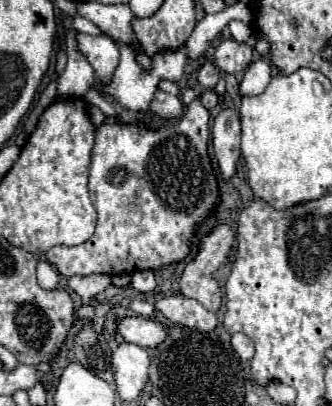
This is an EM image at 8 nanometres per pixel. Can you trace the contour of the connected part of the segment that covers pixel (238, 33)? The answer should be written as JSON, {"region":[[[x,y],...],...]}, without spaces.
{"region":[[[234,20],[234,22],[228,24],[228,28],[230,28],[230,34],[232,34],[232,38],[236,42],[242,42],[242,44],[248,44],[248,46],[256,44],[256,34],[254,34],[254,30],[250,26]]]}

